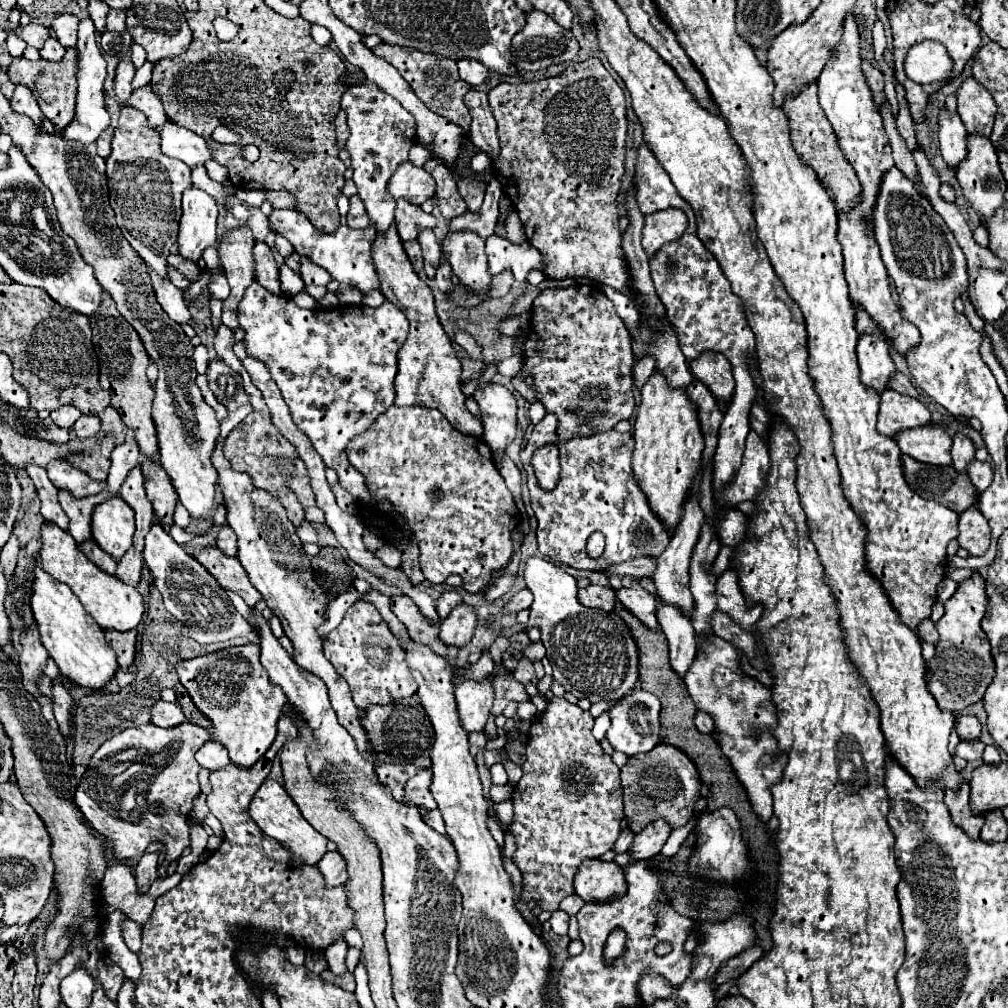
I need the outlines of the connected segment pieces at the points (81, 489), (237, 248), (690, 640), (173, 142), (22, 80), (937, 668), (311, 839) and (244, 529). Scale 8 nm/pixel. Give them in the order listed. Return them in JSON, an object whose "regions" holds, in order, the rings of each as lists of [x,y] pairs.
{"regions":[[[[54,459],[46,467],[48,477],[58,489],[68,489],[74,497],[88,497],[88,495],[98,495],[100,491],[106,489],[106,481],[92,479],[86,471],[74,467],[66,459]]],[[[250,229],[226,231],[218,245],[224,275],[230,285],[230,297],[224,301],[222,321],[228,327],[238,327],[238,303],[254,279],[254,237]]],[[[640,579],[638,583],[656,599],[656,617],[670,645],[670,665],[684,677],[696,655],[696,633],[692,621],[676,605],[666,605],[658,597],[654,579]]],[[[166,123],[162,127],[162,153],[184,161],[188,167],[198,167],[212,159],[212,147],[208,141],[176,123]]],[[[68,47],[62,61],[58,61],[58,63],[52,63],[46,59],[28,61],[26,57],[16,57],[8,67],[10,81],[16,85],[26,85],[38,99],[38,105],[44,111],[44,115],[58,129],[68,127],[76,115],[76,93],[78,93],[78,81],[76,81],[78,77],[76,75],[78,75],[78,49],[76,47]]],[[[980,573],[964,579],[956,593],[944,603],[946,613],[936,623],[940,633],[940,643],[936,647],[934,659],[926,665],[928,667],[928,685],[930,691],[936,695],[936,701],[942,709],[952,713],[966,709],[970,703],[976,703],[984,697],[986,687],[992,683],[994,677],[994,661],[990,655],[990,645],[986,633],[980,627],[988,605],[988,595],[984,589],[984,579]]],[[[266,779],[260,789],[256,791],[256,795],[250,801],[248,807],[250,817],[256,821],[256,825],[268,835],[274,837],[276,841],[284,843],[284,847],[288,847],[294,853],[292,865],[300,865],[300,863],[308,863],[308,865],[316,865],[322,855],[326,853],[326,845],[330,843],[322,833],[318,833],[300,813],[300,809],[296,807],[296,803],[290,799],[290,795],[286,793],[284,785],[274,781],[274,779]]],[[[222,439],[218,441],[218,447],[214,449],[214,467],[218,471],[220,489],[224,493],[224,503],[228,509],[228,517],[226,517],[228,525],[238,535],[238,559],[242,567],[246,569],[250,583],[260,591],[268,607],[282,621],[284,633],[294,645],[294,661],[302,669],[318,675],[326,683],[330,703],[338,715],[338,721],[356,739],[360,755],[366,761],[374,763],[376,751],[370,743],[366,729],[360,725],[360,709],[354,707],[350,687],[334,671],[332,663],[324,655],[324,647],[322,647],[324,637],[318,635],[318,627],[326,623],[326,609],[328,609],[330,597],[316,581],[316,575],[312,569],[312,557],[306,555],[302,541],[296,533],[296,527],[288,519],[288,511],[284,509],[278,497],[274,497],[272,493],[264,489],[258,489],[250,475],[236,473],[230,469],[230,463],[222,455]]]]}

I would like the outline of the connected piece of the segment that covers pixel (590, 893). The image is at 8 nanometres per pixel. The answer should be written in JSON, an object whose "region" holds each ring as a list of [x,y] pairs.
{"region":[[[586,859],[574,879],[576,895],[584,901],[610,901],[626,893],[624,869],[616,861]]]}

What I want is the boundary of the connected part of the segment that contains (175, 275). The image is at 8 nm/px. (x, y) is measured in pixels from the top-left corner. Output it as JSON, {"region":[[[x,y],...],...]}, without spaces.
{"region":[[[168,265],[168,277],[170,277],[170,281],[184,293],[184,297],[188,297],[188,289],[190,289],[190,281],[176,269],[176,267],[172,267],[172,265]]]}

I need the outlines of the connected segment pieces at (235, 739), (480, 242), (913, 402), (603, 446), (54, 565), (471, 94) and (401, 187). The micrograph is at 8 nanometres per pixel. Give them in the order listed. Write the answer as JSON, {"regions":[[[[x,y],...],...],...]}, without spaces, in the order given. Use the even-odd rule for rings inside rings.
{"regions":[[[[240,645],[214,651],[190,661],[182,661],[176,667],[180,683],[186,687],[188,695],[196,707],[210,717],[212,737],[226,745],[230,761],[240,767],[254,765],[266,749],[272,745],[276,735],[276,723],[282,715],[286,695],[274,685],[266,671],[260,665],[260,647],[258,645]]],[[[460,231],[446,235],[442,243],[454,275],[470,291],[470,295],[490,301],[492,275],[488,271],[488,257],[484,251],[484,239],[472,231]]],[[[892,389],[880,395],[880,413],[878,413],[878,433],[886,437],[896,437],[904,429],[930,425],[932,413],[924,403],[908,395],[900,395]]],[[[546,413],[544,419],[534,427],[526,447],[520,453],[524,471],[528,475],[530,503],[538,519],[536,533],[540,553],[554,563],[590,571],[608,571],[616,563],[646,555],[662,555],[670,543],[670,531],[652,511],[646,493],[634,477],[630,461],[634,449],[632,433],[608,429],[590,437],[574,437],[564,441],[558,437],[556,429],[558,417],[554,413]],[[548,443],[554,443],[560,449],[560,481],[552,491],[546,491],[538,485],[532,467],[534,453]],[[594,531],[600,531],[606,537],[606,549],[600,559],[590,559],[586,553],[586,541]]],[[[46,521],[42,525],[42,537],[40,537],[40,559],[42,559],[42,567],[46,567],[46,571],[50,575],[54,575],[54,579],[60,579],[62,583],[66,583],[74,595],[80,599],[82,607],[96,619],[96,623],[102,629],[116,629],[116,631],[128,631],[128,629],[136,629],[136,625],[142,619],[144,613],[144,605],[142,605],[142,595],[136,587],[126,585],[124,581],[120,581],[116,575],[108,575],[104,573],[100,567],[96,567],[78,547],[78,543],[74,541],[74,537],[60,529],[56,523]]],[[[470,89],[466,93],[466,105],[472,115],[472,125],[470,125],[472,143],[478,149],[486,151],[492,161],[498,161],[500,141],[496,135],[496,119],[492,115],[490,105],[488,105],[488,95],[480,93],[476,89]]],[[[410,161],[398,165],[396,173],[388,181],[388,191],[394,199],[408,199],[414,205],[422,205],[426,199],[434,195],[434,179],[422,167],[416,167]]]]}

